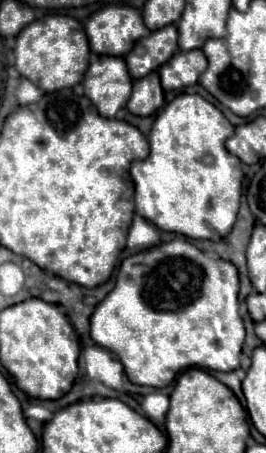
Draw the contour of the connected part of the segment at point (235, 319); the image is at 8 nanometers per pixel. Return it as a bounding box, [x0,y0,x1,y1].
[90,238,244,388]

